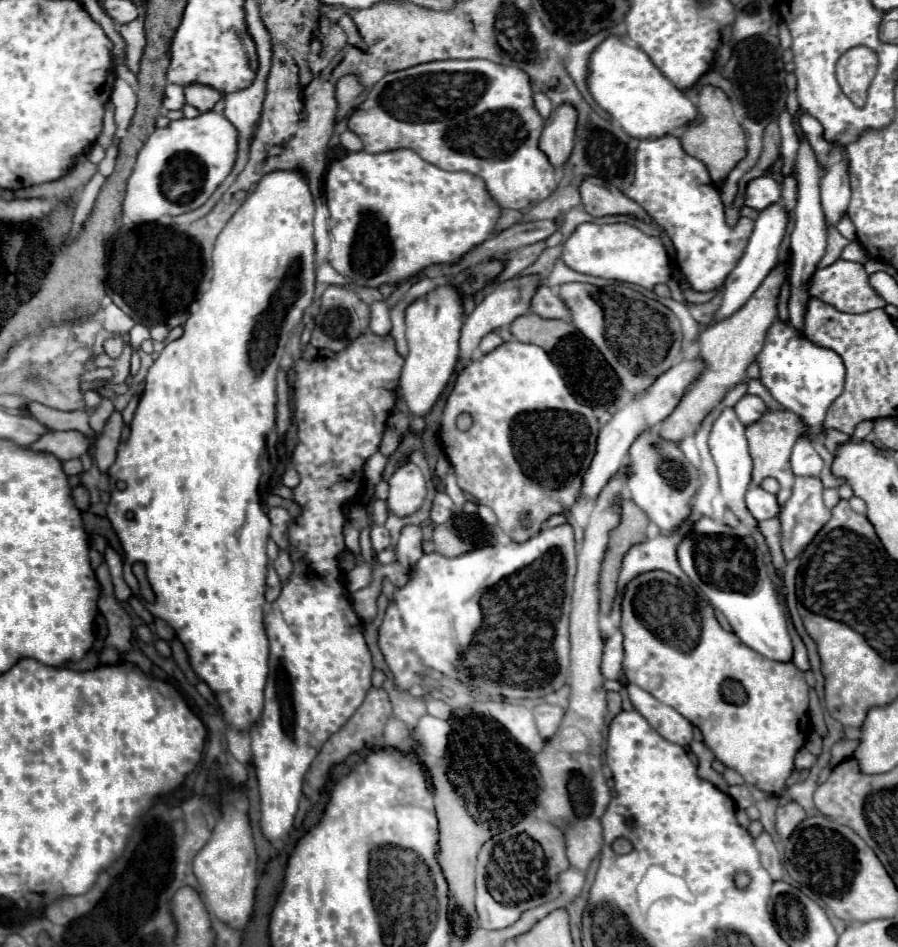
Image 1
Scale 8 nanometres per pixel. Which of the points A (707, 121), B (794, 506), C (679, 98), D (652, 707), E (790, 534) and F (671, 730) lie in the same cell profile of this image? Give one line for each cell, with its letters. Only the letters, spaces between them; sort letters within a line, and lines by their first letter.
A
B E
C
D F

